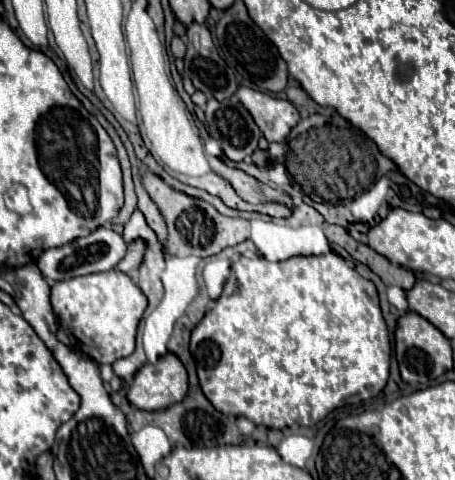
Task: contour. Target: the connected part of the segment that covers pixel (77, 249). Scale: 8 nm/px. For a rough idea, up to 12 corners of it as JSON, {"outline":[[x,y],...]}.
{"outline":[[102,226],[38,258],[60,282],[112,270],[126,242]]}

